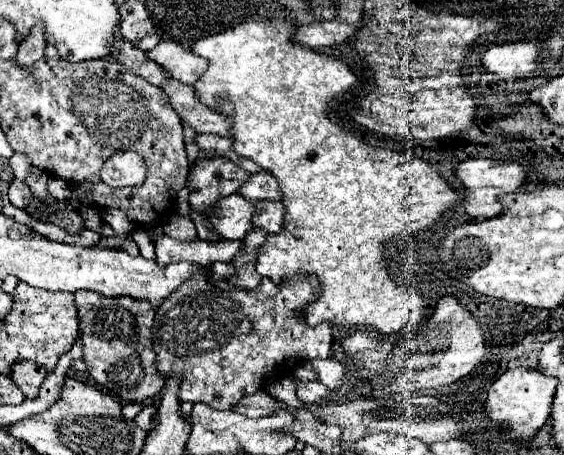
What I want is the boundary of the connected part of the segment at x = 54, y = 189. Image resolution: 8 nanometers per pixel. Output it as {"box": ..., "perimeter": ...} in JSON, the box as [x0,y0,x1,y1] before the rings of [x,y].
{"box":[49,177,71,199],"perimeter":[[[49,177],[49,193],[57,199],[67,199],[71,193],[71,187],[67,181],[57,179],[57,177]]]}

